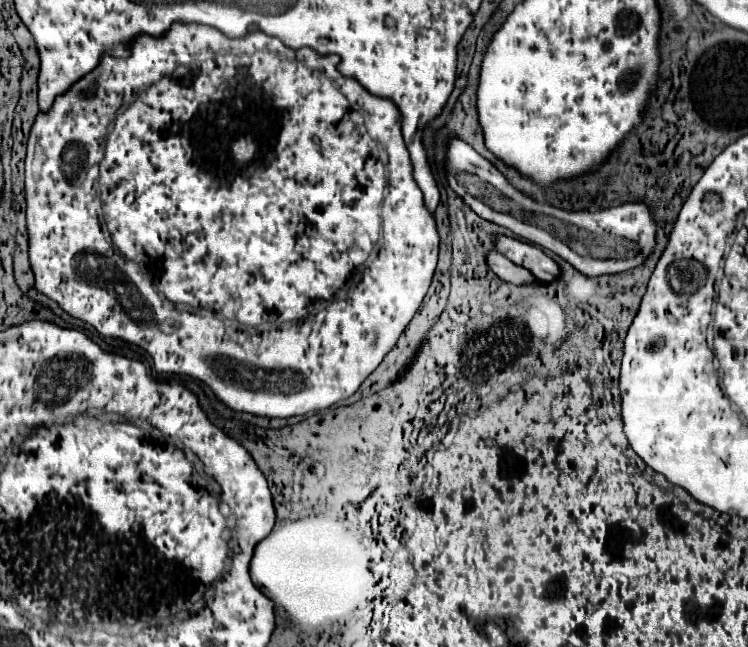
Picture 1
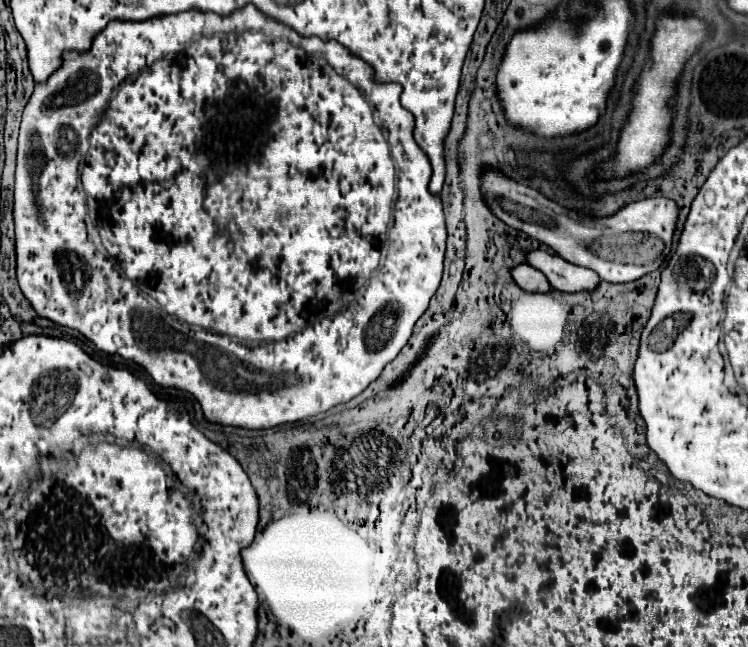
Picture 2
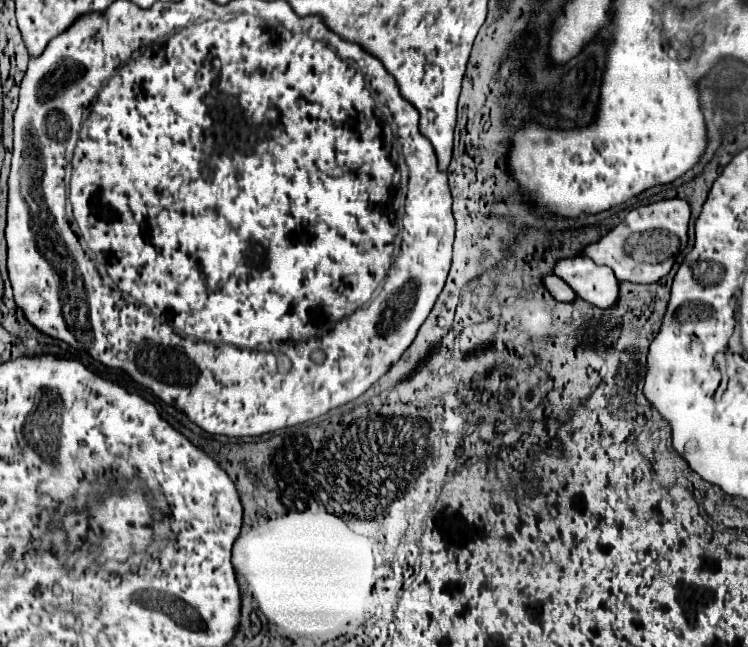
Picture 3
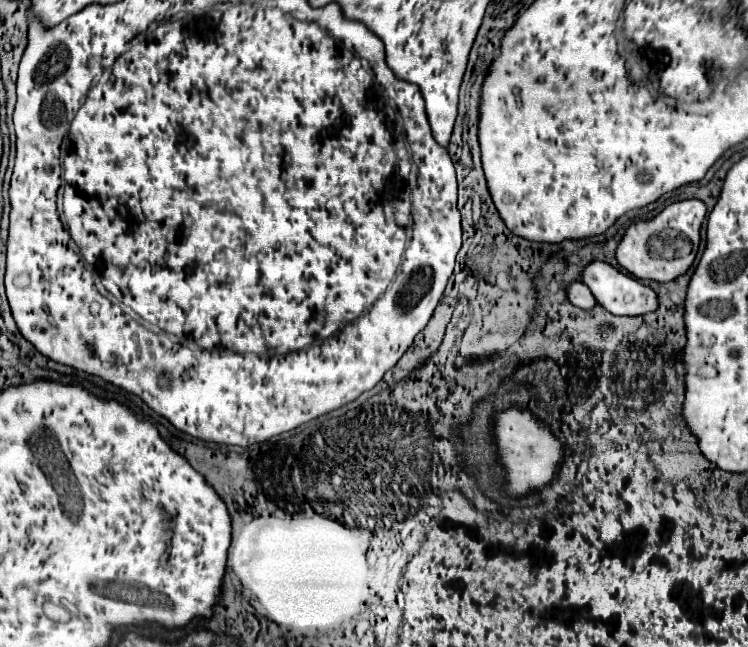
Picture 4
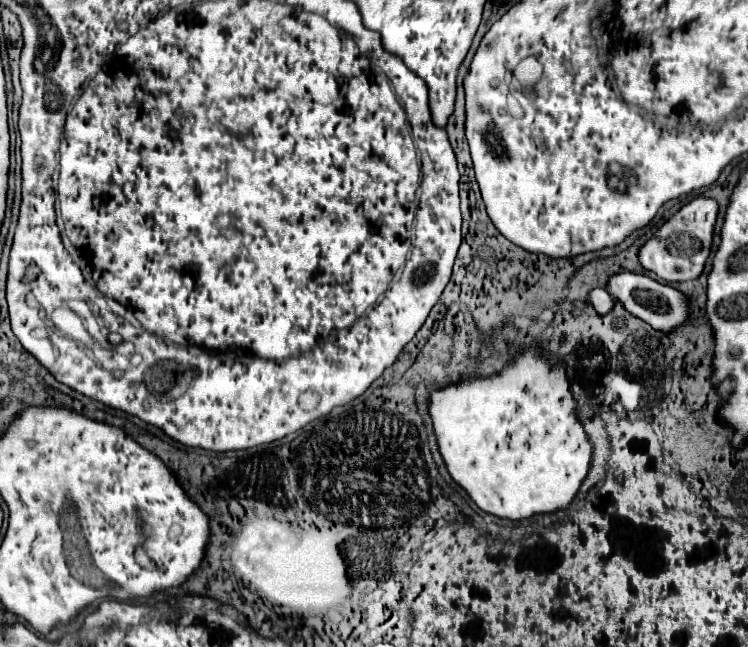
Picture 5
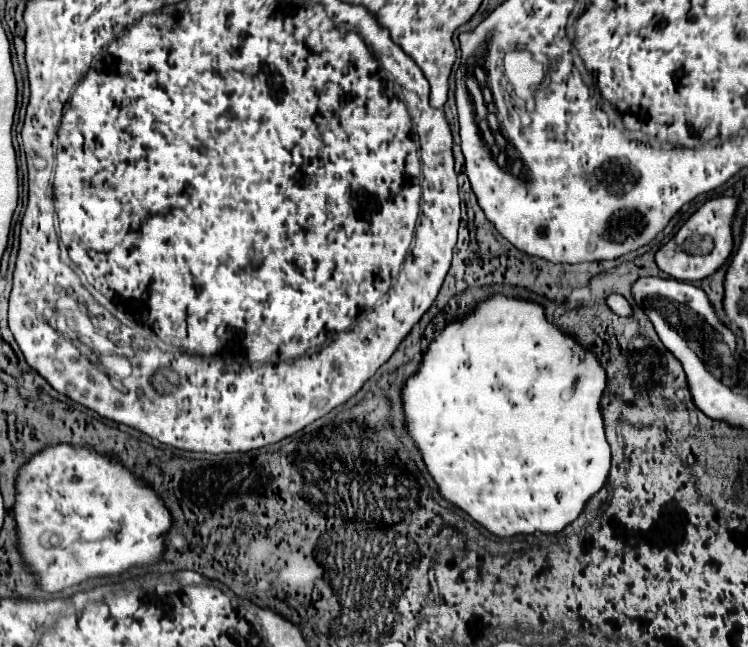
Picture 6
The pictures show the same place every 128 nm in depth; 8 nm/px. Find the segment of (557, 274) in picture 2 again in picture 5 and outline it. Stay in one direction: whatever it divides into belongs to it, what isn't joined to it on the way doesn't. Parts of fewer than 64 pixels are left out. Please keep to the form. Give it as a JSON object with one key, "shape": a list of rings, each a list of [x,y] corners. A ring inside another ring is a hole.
{"shape":[[[622,272],[622,274],[610,276],[606,282],[606,290],[616,300],[616,304],[622,304],[624,310],[628,310],[632,316],[636,316],[636,318],[648,322],[650,326],[654,326],[656,330],[664,330],[664,332],[668,332],[670,328],[676,328],[676,324],[682,324],[690,310],[688,298],[684,294],[680,294],[672,286],[660,284],[648,276],[638,276],[634,272]]]}

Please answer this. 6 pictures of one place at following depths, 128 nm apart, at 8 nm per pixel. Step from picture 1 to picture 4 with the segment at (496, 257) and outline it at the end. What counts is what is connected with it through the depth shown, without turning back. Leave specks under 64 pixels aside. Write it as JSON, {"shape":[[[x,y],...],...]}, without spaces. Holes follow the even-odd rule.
{"shape":[[[572,282],[572,284],[566,288],[566,296],[568,296],[568,300],[570,300],[574,306],[578,306],[578,308],[592,308],[592,306],[596,306],[594,296],[590,294],[588,288],[584,288],[582,282]]]}

